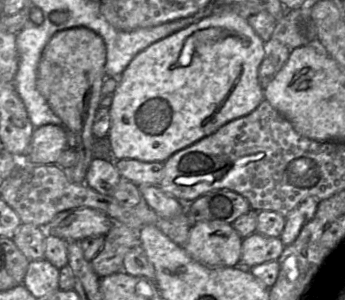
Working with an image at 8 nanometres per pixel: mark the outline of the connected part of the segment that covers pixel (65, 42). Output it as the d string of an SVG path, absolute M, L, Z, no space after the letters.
M79 26L56 32L45 46L37 72L36 86L53 112L76 137L77 162L66 170L74 183L86 183L89 166L95 157L92 126L102 98L105 79L106 46L93 30Z

